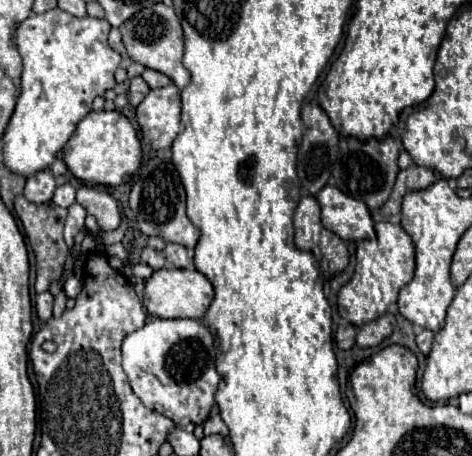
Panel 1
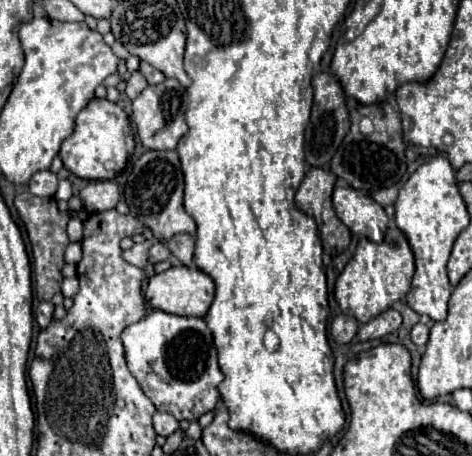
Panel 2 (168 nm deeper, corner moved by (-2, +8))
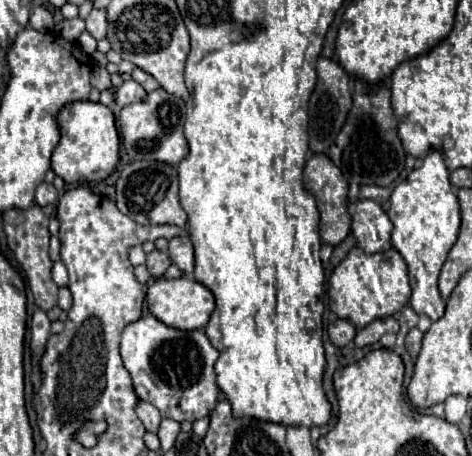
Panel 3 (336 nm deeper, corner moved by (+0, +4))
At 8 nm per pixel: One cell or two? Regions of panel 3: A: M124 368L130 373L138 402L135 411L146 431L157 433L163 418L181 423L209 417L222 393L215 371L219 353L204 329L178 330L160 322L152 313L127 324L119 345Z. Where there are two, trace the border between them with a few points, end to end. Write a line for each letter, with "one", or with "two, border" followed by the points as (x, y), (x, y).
A: two, border (138, 399), (144, 399), (151, 403), (162, 418)

